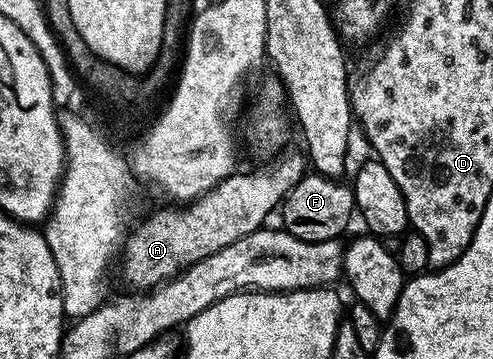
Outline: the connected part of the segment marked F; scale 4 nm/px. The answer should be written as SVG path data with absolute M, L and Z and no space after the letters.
M305 174L290 190L284 199L283 231L294 234L294 238L302 238L302 242L326 242L340 240L347 230L352 216L357 215L356 194L351 187L340 178L322 176L319 174Z

